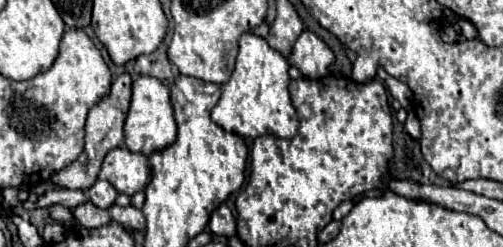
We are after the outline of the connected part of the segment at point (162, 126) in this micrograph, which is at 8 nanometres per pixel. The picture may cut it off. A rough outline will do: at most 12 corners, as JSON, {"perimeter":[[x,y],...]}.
{"perimeter":[[133,81],[125,145],[151,155],[173,145],[177,123],[169,87]]}

